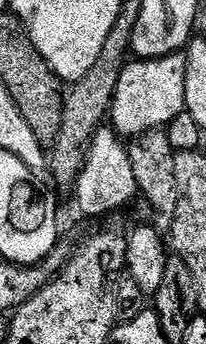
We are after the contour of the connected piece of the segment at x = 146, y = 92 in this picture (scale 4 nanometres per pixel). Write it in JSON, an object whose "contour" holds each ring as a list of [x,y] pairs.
{"contour":[[[184,54],[158,59],[134,58],[125,64],[119,77],[111,108],[111,126],[122,137],[136,137],[147,131],[168,128],[180,114],[185,113],[186,97],[187,61]]]}

